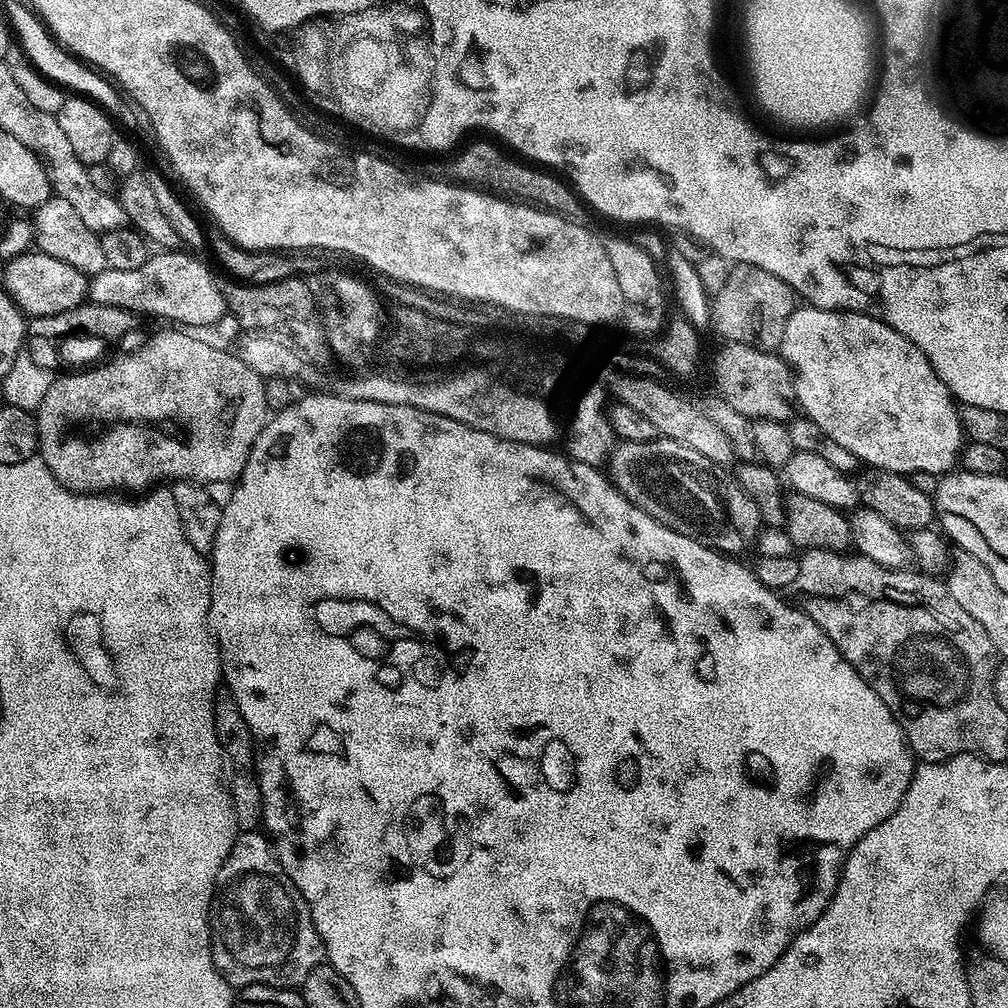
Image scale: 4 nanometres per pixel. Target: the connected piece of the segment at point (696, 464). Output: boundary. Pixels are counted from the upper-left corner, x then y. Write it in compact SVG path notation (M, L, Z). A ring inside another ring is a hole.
M657 438L646 442L625 440L617 443L606 461L606 472L612 485L634 506L638 506L638 510L650 514L650 518L662 522L662 526L678 534L686 534L686 538L694 538L694 542L721 554L740 554L736 552L751 549L761 532L758 506L737 481L729 473L728 477L721 465L712 464L710 458L698 454L698 450L690 446L682 446L682 442Z

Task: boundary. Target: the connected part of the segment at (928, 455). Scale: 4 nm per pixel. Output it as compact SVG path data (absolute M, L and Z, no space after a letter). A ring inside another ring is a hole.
M797 306L786 322L786 330L782 330L782 342L778 352L784 363L792 370L796 386L796 404L804 407L803 415L817 423L827 435L834 438L839 445L844 446L850 454L856 456L861 465L898 472L901 476L909 478L918 470L926 470L926 474L940 476L957 467L962 451L962 429L957 401L954 399L952 391L942 382L942 378L938 378L934 366L930 366L926 354L922 354L922 350L918 350L918 346L914 346L914 342L910 342L910 338L898 334L898 330L894 330L886 322L861 312L841 312L830 308Z

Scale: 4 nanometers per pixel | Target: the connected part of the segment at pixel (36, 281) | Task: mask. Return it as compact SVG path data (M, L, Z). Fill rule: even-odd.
M29 250L21 256L11 257L5 264L8 265L4 268L3 291L8 293L25 317L58 314L85 303L89 277L74 270L74 266L66 266L66 262L58 262L58 258L50 258L50 254Z

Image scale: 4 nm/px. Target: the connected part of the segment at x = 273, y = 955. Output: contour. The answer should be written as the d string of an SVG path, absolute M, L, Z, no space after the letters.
M253 830L247 834L237 835L234 846L230 850L226 862L216 878L216 893L212 895L212 911L210 913L210 923L212 926L212 961L216 964L217 970L226 978L226 982L236 990L245 988L249 984L276 984L277 981L292 982L288 980L294 979L295 976L297 981L302 982L306 978L306 974L310 974L310 970L314 970L320 964L325 963L326 960L324 943L314 926L314 922L310 918L308 903L302 898L298 886L294 886L294 882L288 877L283 866L281 866L280 860L276 857L275 851L273 851L273 841L267 835L261 834L259 836L260 834L259 831Z

